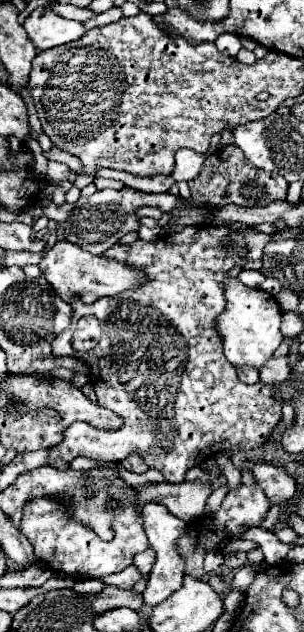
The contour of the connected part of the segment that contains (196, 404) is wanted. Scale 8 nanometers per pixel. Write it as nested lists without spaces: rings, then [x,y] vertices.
[[[238,223],[229,226],[184,226],[180,232],[168,234],[156,242],[138,238],[134,244],[114,244],[104,252],[106,258],[148,268],[150,276],[146,286],[124,292],[122,296],[102,298],[94,304],[82,304],[80,300],[72,302],[74,320],[78,320],[80,314],[94,314],[98,320],[102,320],[104,334],[100,342],[88,352],[78,352],[76,358],[90,364],[90,380],[96,392],[97,404],[118,414],[124,424],[118,430],[100,430],[78,422],[66,430],[66,436],[58,448],[34,450],[34,466],[54,466],[66,470],[76,456],[116,462],[116,454],[136,454],[150,468],[162,472],[166,482],[176,484],[184,482],[184,474],[190,468],[214,456],[218,450],[226,452],[236,444],[240,444],[244,450],[252,450],[268,440],[268,434],[282,420],[282,400],[278,400],[274,390],[262,382],[246,386],[238,380],[236,368],[224,356],[222,338],[216,330],[216,318],[226,308],[222,284],[226,272],[236,264],[240,264],[242,269],[259,271],[262,268],[262,250],[270,242],[268,234],[246,227],[244,247],[249,255],[234,256],[232,252],[226,252],[218,240],[236,231],[238,226]]]

